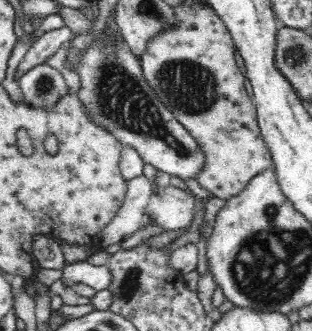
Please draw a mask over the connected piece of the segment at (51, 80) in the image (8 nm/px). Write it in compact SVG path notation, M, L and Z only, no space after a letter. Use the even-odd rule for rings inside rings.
M47 64L28 69L18 84L25 96L24 102L36 109L51 109L69 93L63 75Z

